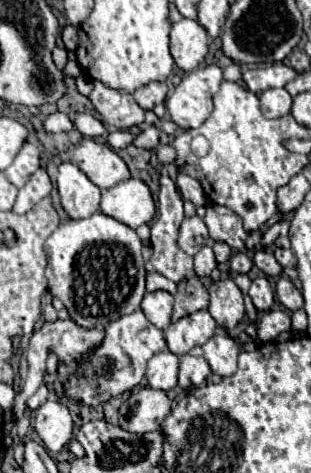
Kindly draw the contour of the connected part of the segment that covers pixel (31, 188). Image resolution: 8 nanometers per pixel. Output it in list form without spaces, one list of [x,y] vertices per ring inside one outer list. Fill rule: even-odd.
[[[40,167],[40,169],[30,177],[30,181],[18,191],[18,199],[16,199],[14,211],[16,211],[16,213],[26,213],[26,211],[30,211],[40,199],[48,197],[50,191],[52,191],[52,183],[50,183],[48,171],[46,171],[44,167]]]

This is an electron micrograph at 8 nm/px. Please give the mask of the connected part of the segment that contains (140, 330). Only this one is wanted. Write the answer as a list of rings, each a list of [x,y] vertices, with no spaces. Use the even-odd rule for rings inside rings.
[[[136,309],[136,313],[130,313],[128,317],[120,317],[112,321],[106,327],[106,339],[104,343],[86,359],[82,359],[72,373],[68,385],[66,385],[66,395],[74,401],[80,401],[84,405],[100,405],[124,391],[134,389],[144,373],[146,373],[146,363],[152,355],[160,353],[166,349],[164,341],[164,331],[156,329],[142,309]]]

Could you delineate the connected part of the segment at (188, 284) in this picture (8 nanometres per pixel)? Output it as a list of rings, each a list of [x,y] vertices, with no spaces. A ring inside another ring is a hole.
[[[196,275],[190,277],[190,279],[180,281],[174,297],[176,297],[178,303],[182,303],[182,307],[188,313],[194,313],[194,311],[200,311],[200,309],[208,307],[208,291]]]

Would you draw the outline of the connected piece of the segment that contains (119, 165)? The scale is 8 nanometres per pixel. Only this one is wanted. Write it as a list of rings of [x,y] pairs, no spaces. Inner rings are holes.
[[[88,137],[80,139],[80,143],[74,145],[74,163],[100,189],[110,189],[116,183],[130,179],[130,171],[124,159],[108,145],[96,143]]]

